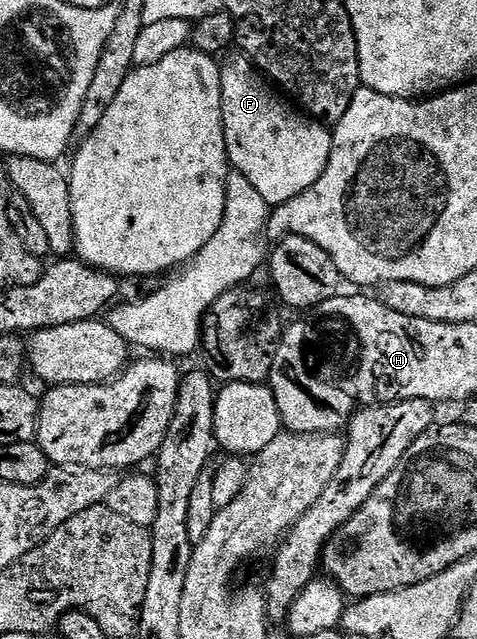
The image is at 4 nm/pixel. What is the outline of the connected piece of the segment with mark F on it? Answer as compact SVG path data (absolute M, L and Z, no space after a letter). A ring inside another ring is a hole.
M228 51L222 57L219 73L230 167L238 175L249 178L253 190L257 190L269 206L284 204L309 190L329 162L332 129L292 107L241 51Z

